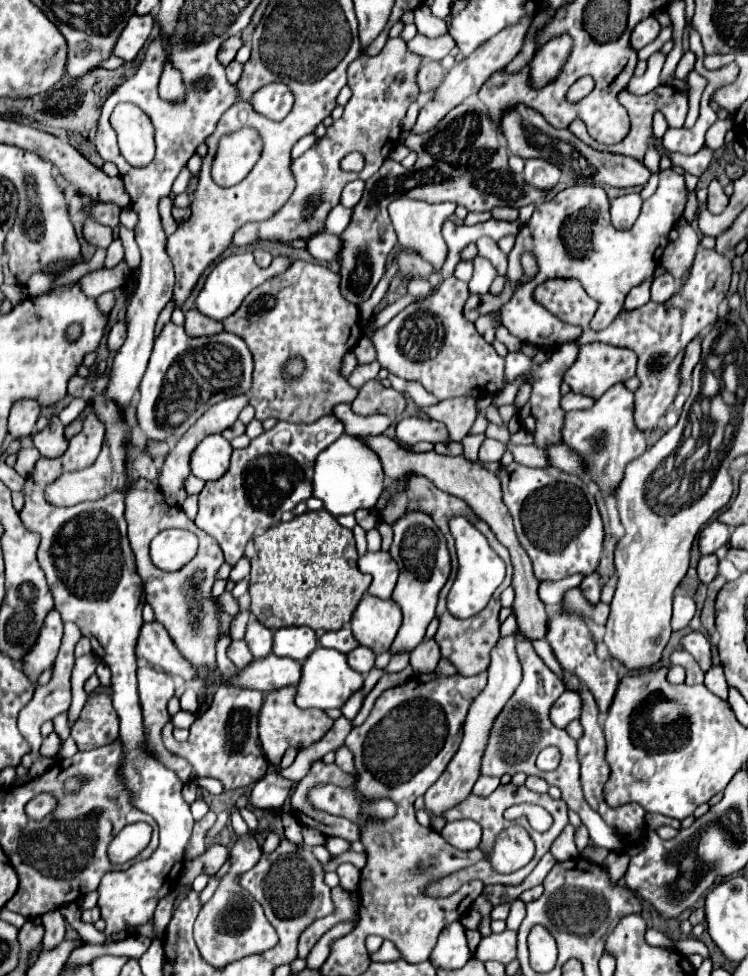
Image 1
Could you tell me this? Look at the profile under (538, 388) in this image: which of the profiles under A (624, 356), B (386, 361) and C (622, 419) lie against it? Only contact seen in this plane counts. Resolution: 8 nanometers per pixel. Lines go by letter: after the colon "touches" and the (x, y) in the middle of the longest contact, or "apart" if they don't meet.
A: touches (571, 364)
B: touches (504, 371)
C: touches (562, 426)

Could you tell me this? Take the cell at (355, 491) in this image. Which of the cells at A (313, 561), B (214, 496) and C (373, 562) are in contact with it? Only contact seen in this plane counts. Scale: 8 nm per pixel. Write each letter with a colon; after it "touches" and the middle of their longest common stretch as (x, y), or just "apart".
A: touches (329, 512)
B: touches (315, 460)
C: apart

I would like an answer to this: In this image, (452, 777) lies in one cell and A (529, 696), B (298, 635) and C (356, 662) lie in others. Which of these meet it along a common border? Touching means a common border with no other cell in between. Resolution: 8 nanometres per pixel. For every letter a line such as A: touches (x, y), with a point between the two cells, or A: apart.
A: touches (504, 705)
B: apart
C: apart

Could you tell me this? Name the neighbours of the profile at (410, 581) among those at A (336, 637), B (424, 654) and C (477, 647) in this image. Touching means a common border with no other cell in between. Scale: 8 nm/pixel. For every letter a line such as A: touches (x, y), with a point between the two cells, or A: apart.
A: apart
B: touches (416, 645)
C: touches (438, 598)

